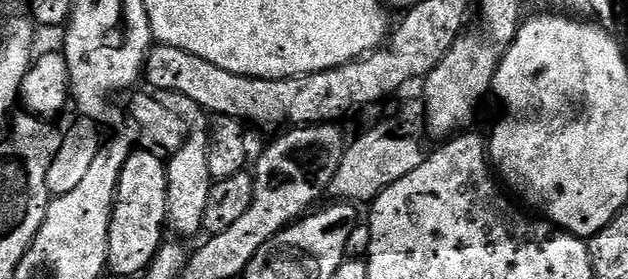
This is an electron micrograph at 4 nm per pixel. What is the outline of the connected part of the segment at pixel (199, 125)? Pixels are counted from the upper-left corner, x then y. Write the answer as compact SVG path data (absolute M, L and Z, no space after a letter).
M157 91L156 97L168 112L178 116L186 126L186 142L175 154L169 155L166 175L168 176L168 226L175 230L183 239L190 238L193 234L203 233L202 221L204 208L208 208L208 192L212 185L210 177L210 118L207 111L196 104L196 100L188 100L180 92Z

